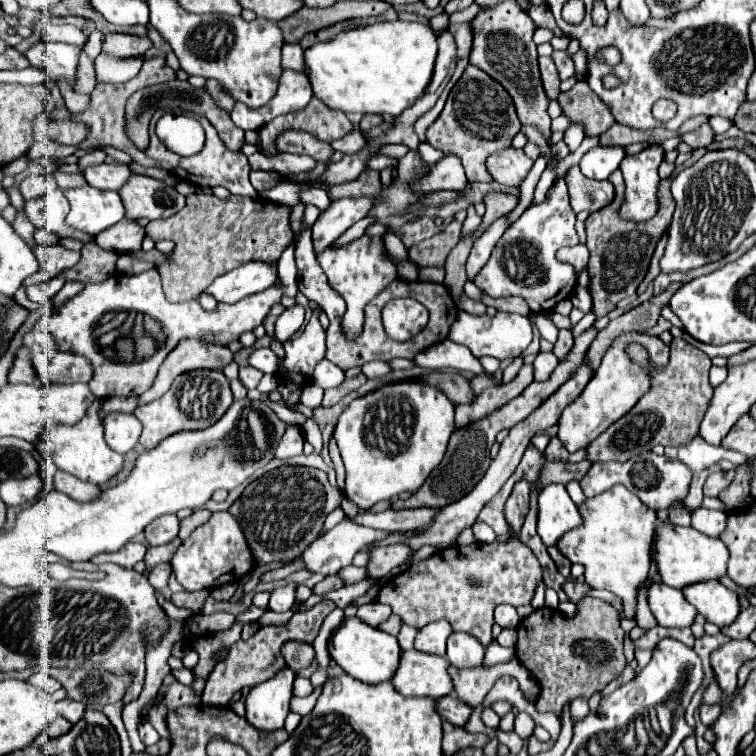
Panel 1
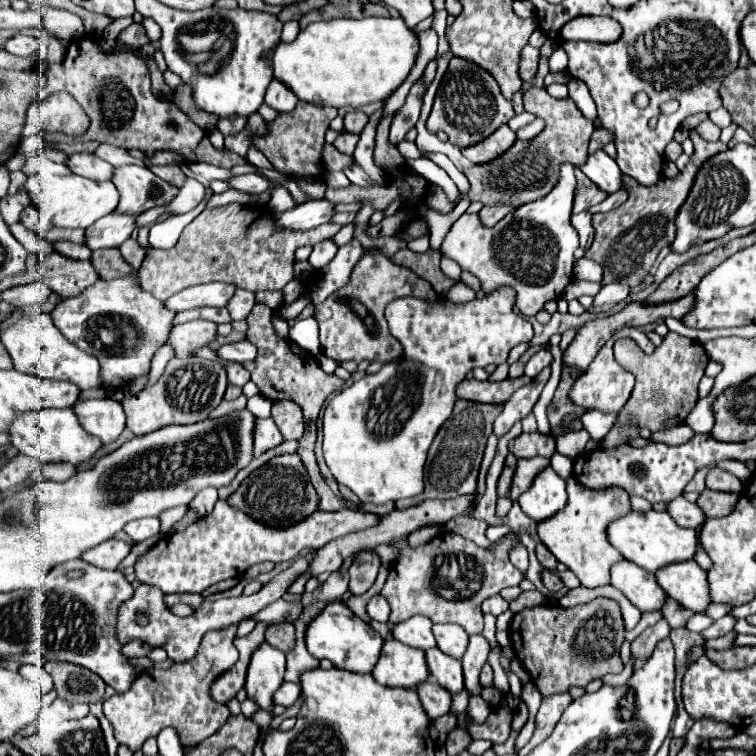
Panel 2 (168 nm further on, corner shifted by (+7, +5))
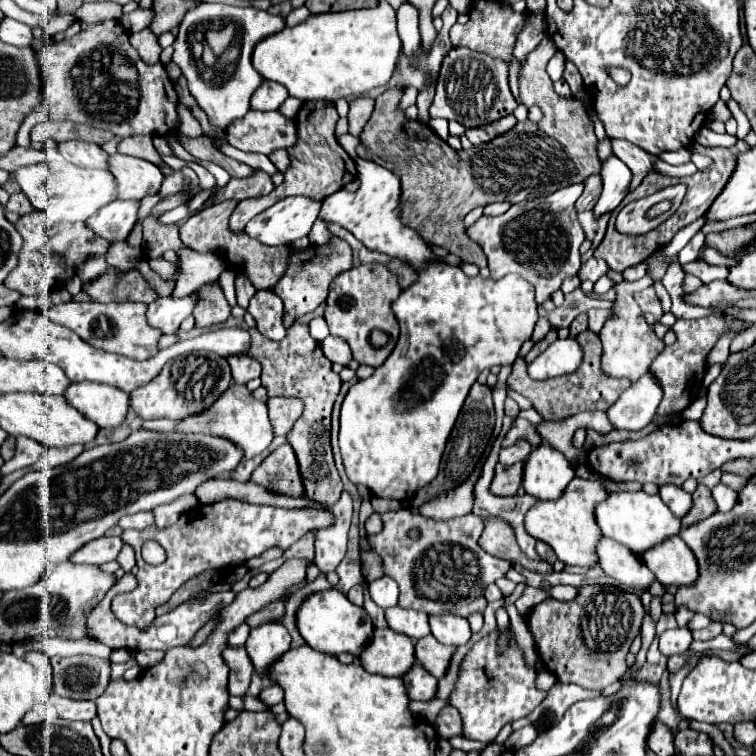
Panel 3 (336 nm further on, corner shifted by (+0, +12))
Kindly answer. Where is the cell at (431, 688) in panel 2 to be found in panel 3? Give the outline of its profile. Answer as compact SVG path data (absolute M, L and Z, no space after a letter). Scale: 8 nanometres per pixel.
M413 664L413 668L403 676L403 680L409 688L411 700L421 700L421 702L435 700L439 680L435 676L431 676L421 664Z

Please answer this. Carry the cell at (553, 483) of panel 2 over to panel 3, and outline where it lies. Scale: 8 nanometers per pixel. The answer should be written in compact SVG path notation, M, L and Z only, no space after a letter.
M541 444L525 460L523 488L537 500L557 500L573 476L575 470L567 458L553 446Z

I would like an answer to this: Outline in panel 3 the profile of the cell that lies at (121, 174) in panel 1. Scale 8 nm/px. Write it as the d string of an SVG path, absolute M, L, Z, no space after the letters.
M63 142L57 148L75 166L103 168L103 170L107 168L109 154L105 150L101 150L101 146L95 146L91 142Z

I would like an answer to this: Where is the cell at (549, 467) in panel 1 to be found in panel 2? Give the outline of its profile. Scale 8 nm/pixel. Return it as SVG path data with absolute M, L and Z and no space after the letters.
M544 457L518 459L518 467L516 467L516 473L514 473L512 485L510 485L510 497L516 501L532 485L532 479L548 465L550 465L550 461L544 459Z

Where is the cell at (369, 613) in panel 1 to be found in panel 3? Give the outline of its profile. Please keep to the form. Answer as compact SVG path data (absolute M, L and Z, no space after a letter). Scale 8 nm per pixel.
M383 576L383 578L375 580L375 582L369 582L369 594L371 594L373 602L385 610L385 608L397 606L399 588L389 576Z

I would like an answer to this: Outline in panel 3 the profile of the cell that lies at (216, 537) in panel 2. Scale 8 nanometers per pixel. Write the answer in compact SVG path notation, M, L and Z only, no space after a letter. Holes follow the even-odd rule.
M225 498L215 504L197 506L185 512L177 524L157 530L155 526L145 530L125 530L121 534L123 542L131 544L137 554L137 590L129 594L119 594L113 600L113 614L131 626L147 628L155 620L155 608L165 604L175 590L179 590L187 580L199 576L205 570L221 570L245 564L249 558L263 554L265 550L277 546L281 550L291 548L309 530L321 530L335 524L335 516L329 508L275 508L263 504L249 504L237 498ZM147 538L157 540L165 548L165 562L159 566L147 564L141 558L141 546Z

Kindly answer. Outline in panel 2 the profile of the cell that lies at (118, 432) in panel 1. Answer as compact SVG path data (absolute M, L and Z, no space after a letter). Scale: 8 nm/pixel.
M78 399L72 407L80 425L98 437L102 443L112 443L126 427L126 415L118 401L106 399Z

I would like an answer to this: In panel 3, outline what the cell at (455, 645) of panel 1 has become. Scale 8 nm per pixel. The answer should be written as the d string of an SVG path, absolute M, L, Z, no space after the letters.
M429 616L431 634L449 646L463 646L471 638L471 628L467 618L461 616Z

